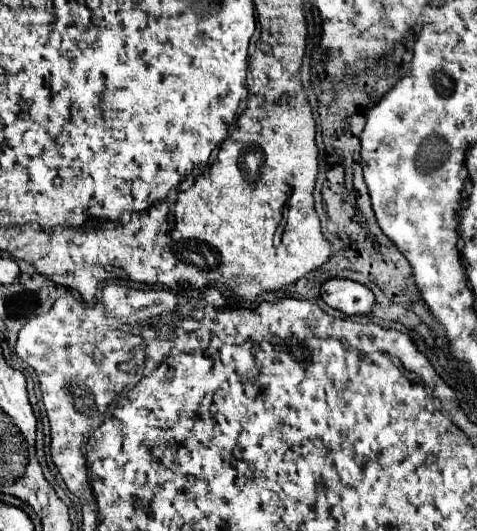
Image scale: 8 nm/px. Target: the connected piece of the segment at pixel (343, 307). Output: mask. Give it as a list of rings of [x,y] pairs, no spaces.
[[[331,278],[321,286],[321,298],[327,306],[345,314],[367,314],[375,302],[373,292],[353,280]]]

